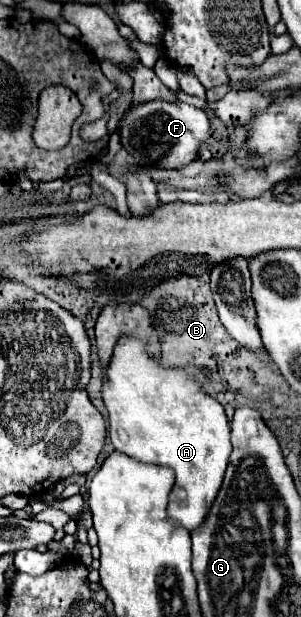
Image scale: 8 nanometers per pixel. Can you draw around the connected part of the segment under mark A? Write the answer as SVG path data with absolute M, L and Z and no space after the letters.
M121 341L121 345L117 345L113 351L113 361L109 361L109 369L105 371L101 395L109 411L109 437L115 451L141 463L155 463L173 469L175 487L169 494L167 517L189 533L199 529L221 489L231 453L229 421L221 403L209 397L191 377L185 377L183 369L165 369L161 363L153 361L149 353L145 353L145 345L141 345L141 341Z

